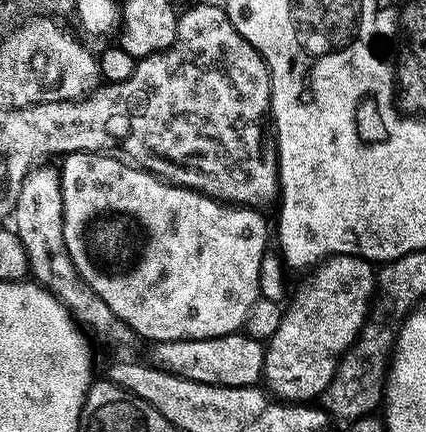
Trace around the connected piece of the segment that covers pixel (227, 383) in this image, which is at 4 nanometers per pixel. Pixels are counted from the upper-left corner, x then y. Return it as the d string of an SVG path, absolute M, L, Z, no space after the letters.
M245 334L153 343L151 362L160 371L178 375L187 381L216 387L252 387L262 378L265 370L265 343Z

